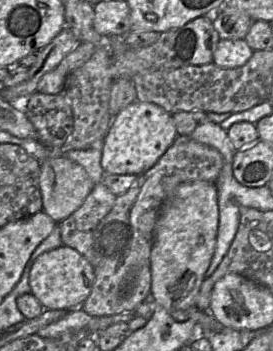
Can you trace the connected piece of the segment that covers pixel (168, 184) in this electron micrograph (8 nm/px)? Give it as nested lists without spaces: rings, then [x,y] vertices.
[[[178,135],[158,161],[149,170],[139,175],[126,192],[116,197],[112,209],[100,221],[93,232],[95,282],[90,295],[81,307],[84,312],[94,317],[134,312],[141,302],[151,298],[150,256],[154,228],[162,203],[181,184],[193,181],[214,183],[223,165],[224,159],[217,149],[197,142],[190,136]]]

